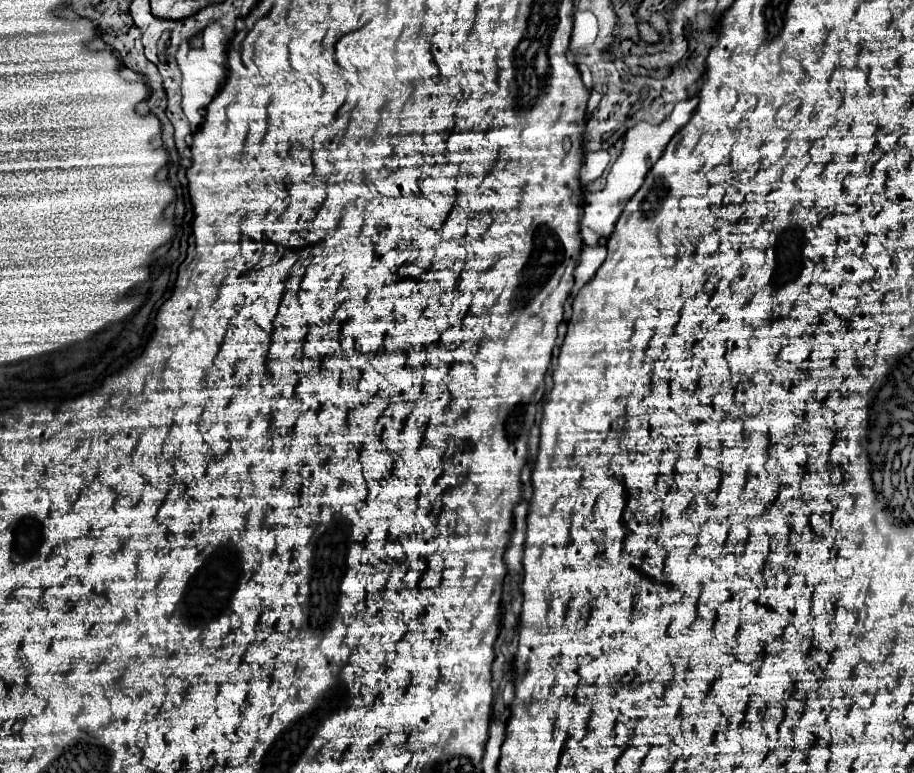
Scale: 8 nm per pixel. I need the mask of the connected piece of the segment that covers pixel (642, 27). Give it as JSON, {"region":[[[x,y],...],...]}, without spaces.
{"region":[[[638,21],[638,33],[644,43],[658,43],[660,41],[660,33],[646,21]]]}

